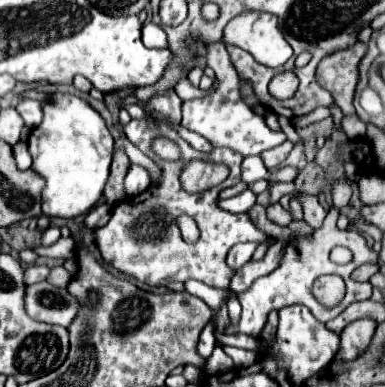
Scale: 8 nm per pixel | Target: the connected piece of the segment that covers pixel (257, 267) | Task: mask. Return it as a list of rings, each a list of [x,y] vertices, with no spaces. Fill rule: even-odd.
[[[278,240],[278,242],[274,242],[274,244],[268,248],[268,252],[266,252],[266,256],[264,256],[262,260],[258,260],[258,262],[250,260],[250,262],[246,262],[246,264],[234,274],[234,278],[232,278],[232,282],[230,282],[230,290],[234,290],[236,294],[242,294],[244,290],[250,288],[250,284],[252,284],[256,278],[270,274],[270,272],[280,264],[280,258],[282,258],[282,254],[284,254],[284,248],[286,248],[286,242]]]

